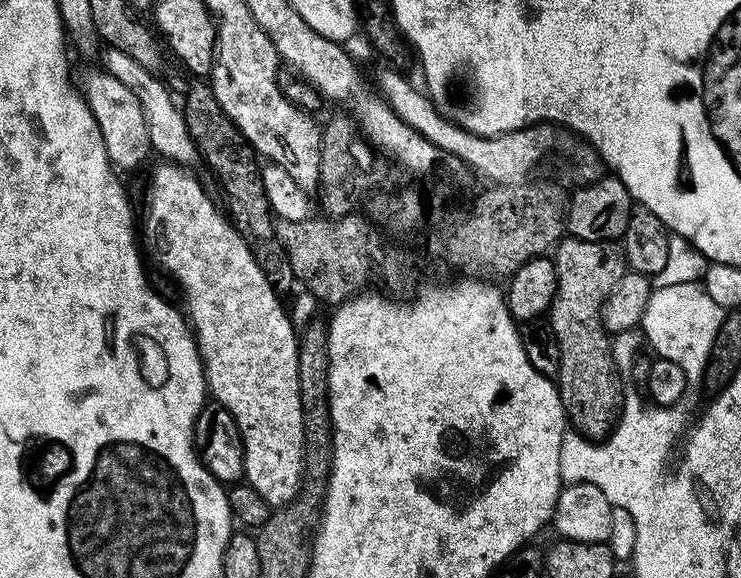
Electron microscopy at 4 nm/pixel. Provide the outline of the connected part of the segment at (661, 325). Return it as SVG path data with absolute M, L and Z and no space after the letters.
M699 283L682 286L662 286L655 289L646 305L642 329L650 347L661 360L680 364L689 381L703 377L704 365L708 363L710 346L720 329L722 309L704 292Z

